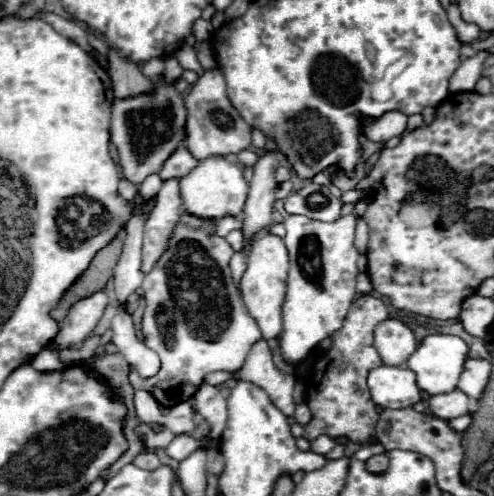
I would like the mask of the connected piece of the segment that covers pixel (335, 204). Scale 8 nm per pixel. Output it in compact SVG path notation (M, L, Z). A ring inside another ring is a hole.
M306 182L306 186L286 198L286 212L304 214L312 220L334 222L340 216L340 200L330 194L326 186Z

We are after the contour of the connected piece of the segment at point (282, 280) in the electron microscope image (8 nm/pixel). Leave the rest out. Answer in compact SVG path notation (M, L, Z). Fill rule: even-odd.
M264 234L258 238L248 254L248 266L242 276L242 300L250 312L250 316L258 322L262 336L266 340L278 338L282 332L282 302L286 294L286 278L288 278L288 250L284 240L274 234Z

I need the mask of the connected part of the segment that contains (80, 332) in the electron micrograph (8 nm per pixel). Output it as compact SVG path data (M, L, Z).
M98 290L92 296L78 300L70 308L68 316L62 320L60 332L54 338L58 348L68 348L68 346L84 342L96 328L106 306L108 306L108 296L104 290Z

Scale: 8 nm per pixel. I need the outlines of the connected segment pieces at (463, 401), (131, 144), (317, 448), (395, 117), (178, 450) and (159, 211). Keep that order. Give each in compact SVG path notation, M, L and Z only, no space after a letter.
M452 390L448 394L438 394L438 396L432 396L428 400L430 404L430 410L434 416L446 420L446 418L456 418L456 416L462 416L466 412L472 410L472 404L470 404L470 398L460 392L460 390Z
M174 56L164 58L164 64L166 68L162 72L162 80L154 84L152 94L112 102L110 140L118 148L122 176L136 186L140 186L146 176L158 174L162 164L186 140L186 104L184 96L176 90L176 82L184 70Z
M318 436L316 440L310 442L310 450L316 454L328 454L334 448L334 440L330 436Z
M388 112L376 120L372 118L364 118L362 124L362 132L368 140L372 142L380 142L384 144L386 140L394 138L394 136L400 136L404 130L406 130L406 122L408 122L408 116L402 114L402 112Z
M176 436L170 446L166 448L166 454L176 458L176 460L184 460L186 456L190 456L196 448L200 448L202 444L198 440L192 440L192 436Z
M178 180L164 182L156 196L154 208L146 218L144 226L144 246L142 246L142 272L150 272L156 260L168 246L168 238L178 224L182 198Z

